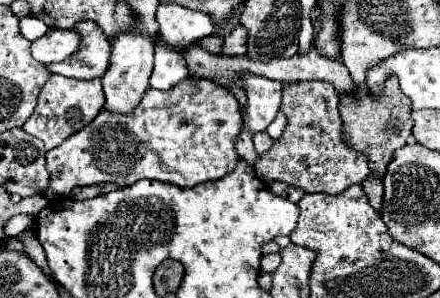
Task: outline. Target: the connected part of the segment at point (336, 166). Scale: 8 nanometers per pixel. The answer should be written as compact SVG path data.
M299 81L299 83L283 83L283 99L281 99L281 111L287 117L287 125L283 129L283 135L279 141L273 143L273 147L263 153L255 161L255 173L259 179L263 179L267 185L273 181L283 181L295 187L301 187L305 193L343 193L347 187L361 183L365 177L371 175L369 161L363 153L351 149L343 141L343 121L339 115L339 91L335 91L333 83L329 81Z

